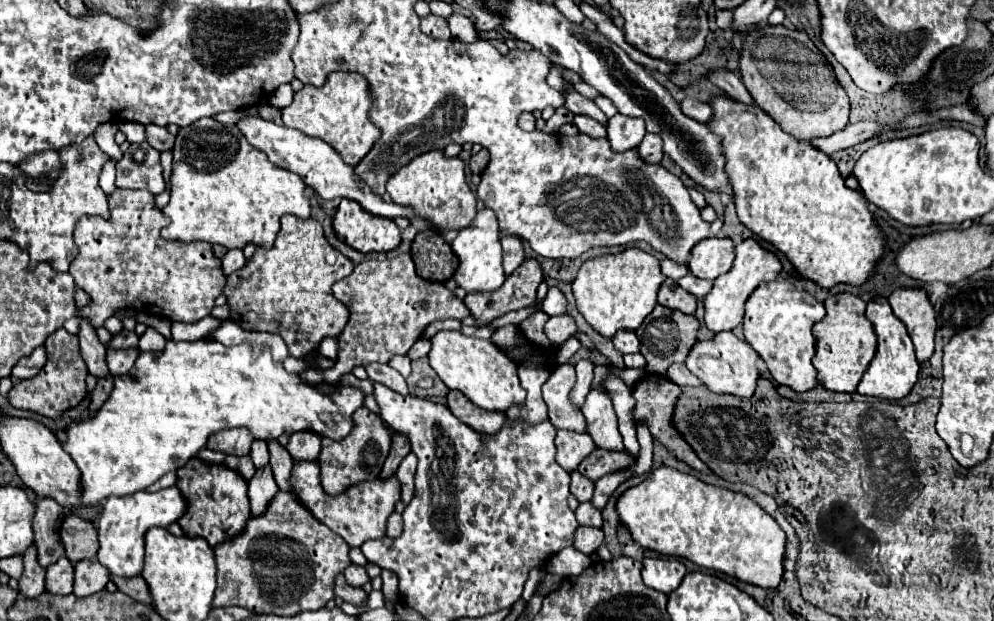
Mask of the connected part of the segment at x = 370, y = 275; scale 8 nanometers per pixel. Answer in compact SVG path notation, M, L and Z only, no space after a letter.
M400 253L394 259L368 259L354 267L354 271L342 281L334 283L332 293L350 309L350 319L338 337L340 351L338 361L326 371L302 371L300 377L308 385L318 383L338 383L344 373L350 373L356 365L368 363L388 363L392 355L404 355L414 341L422 335L426 325L436 319L466 319L470 311L462 305L462 299L454 295L444 283L426 281L414 271L414 261L410 253Z

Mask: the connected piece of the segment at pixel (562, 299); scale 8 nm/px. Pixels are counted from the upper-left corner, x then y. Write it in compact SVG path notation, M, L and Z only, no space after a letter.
M550 287L544 303L542 303L542 309L548 313L548 315L562 315L566 313L566 307L568 307L568 301L566 301L566 295L558 289L558 287Z

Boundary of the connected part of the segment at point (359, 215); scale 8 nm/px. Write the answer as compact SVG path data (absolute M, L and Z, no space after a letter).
M350 199L340 201L334 217L334 231L340 241L360 253L392 251L400 245L400 229L392 219L374 217Z

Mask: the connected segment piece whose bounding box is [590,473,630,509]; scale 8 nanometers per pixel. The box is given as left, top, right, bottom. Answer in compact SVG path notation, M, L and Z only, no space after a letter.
M616 473L616 475L606 475L606 477L598 479L596 485L594 485L594 499L590 499L590 503L592 503L596 509L602 509L602 507L606 505L608 495L610 495L624 479L628 479L628 477L630 477L628 473Z

